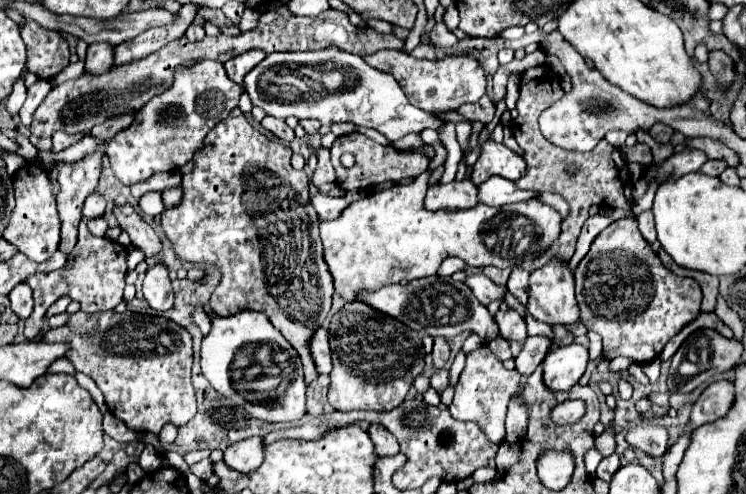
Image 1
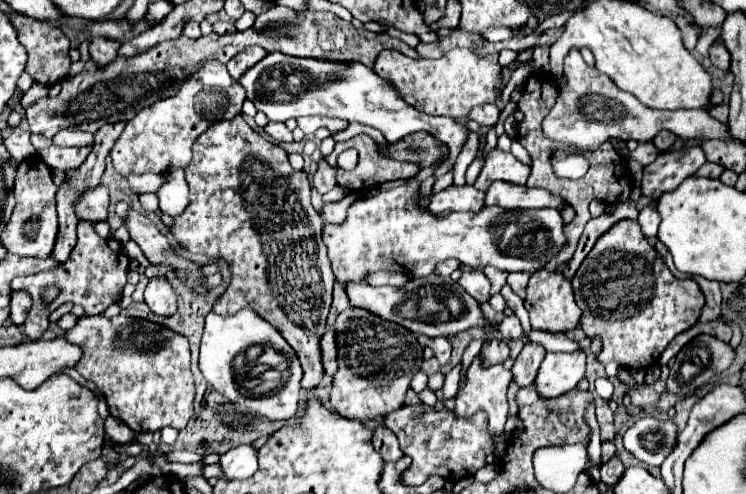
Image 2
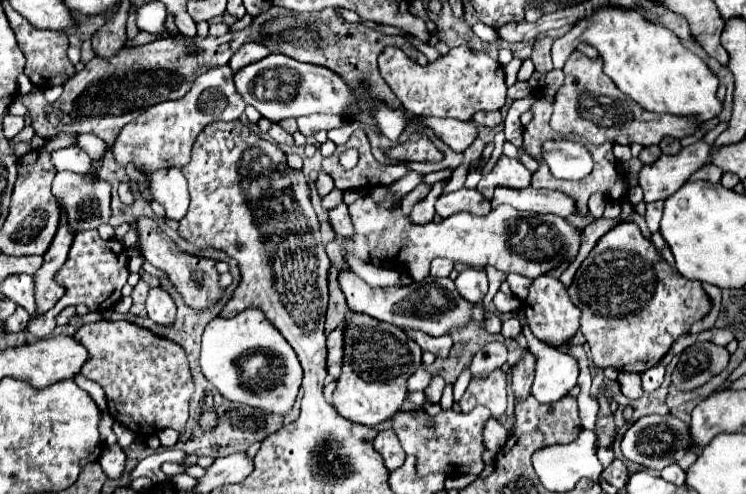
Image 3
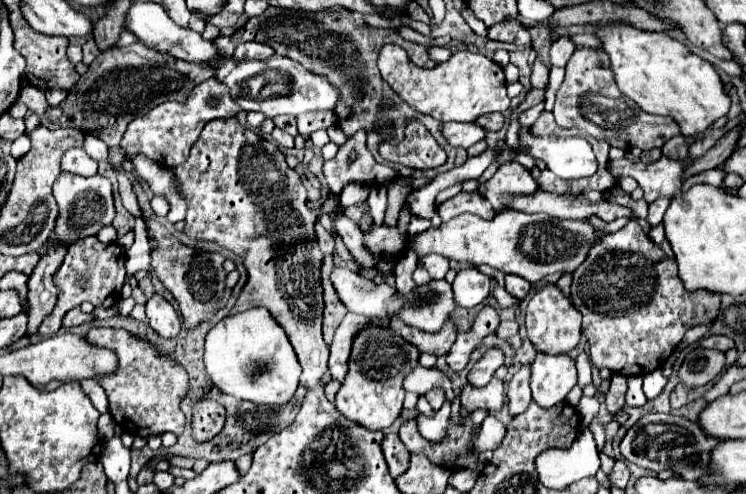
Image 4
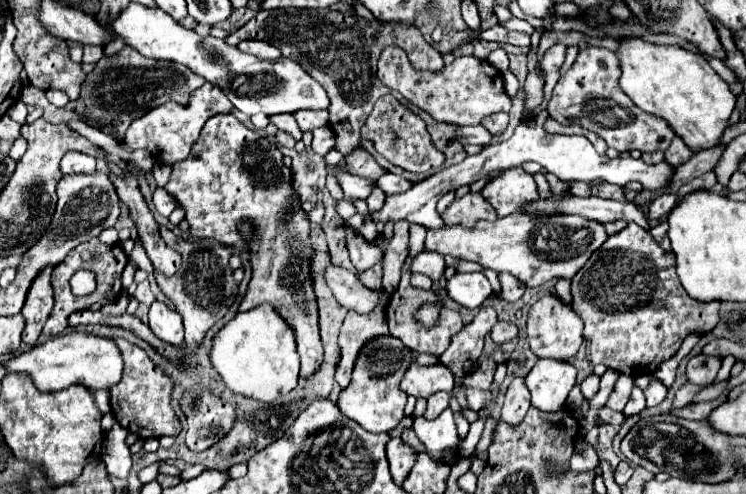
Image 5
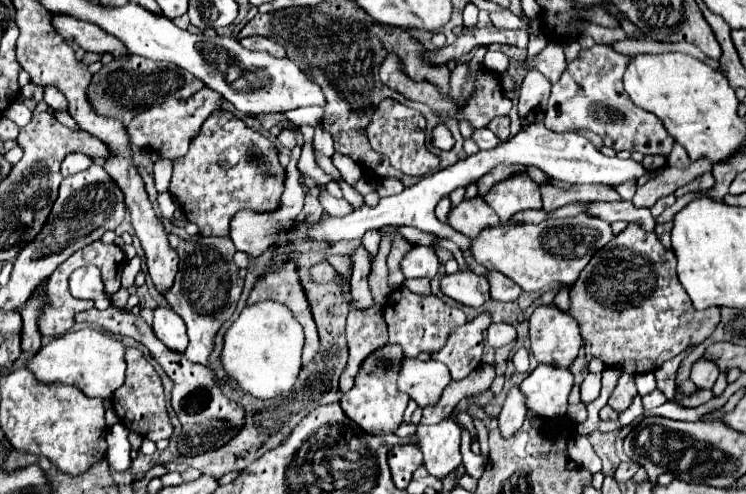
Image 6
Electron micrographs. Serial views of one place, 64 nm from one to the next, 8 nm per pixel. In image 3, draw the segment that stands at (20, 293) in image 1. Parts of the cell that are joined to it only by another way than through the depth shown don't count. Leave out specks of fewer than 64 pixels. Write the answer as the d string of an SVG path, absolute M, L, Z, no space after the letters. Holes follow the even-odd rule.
M16 306L16 312L4 322L4 330L6 332L22 332L24 328L26 328L26 324L28 324L28 312L22 308L22 306Z

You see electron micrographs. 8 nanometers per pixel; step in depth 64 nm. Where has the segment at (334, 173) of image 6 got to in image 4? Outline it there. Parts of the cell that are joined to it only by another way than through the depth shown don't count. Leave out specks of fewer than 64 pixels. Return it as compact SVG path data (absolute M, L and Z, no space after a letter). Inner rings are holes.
M350 182L342 194L340 194L340 204L346 208L346 206L352 206L356 202L362 202L368 198L368 186L362 186L362 184L356 184L356 182Z

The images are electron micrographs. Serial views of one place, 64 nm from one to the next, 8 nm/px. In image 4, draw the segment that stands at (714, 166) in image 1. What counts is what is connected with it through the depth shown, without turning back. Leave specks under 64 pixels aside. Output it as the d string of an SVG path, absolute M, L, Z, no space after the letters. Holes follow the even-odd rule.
M712 168L712 170L706 170L706 172L700 172L700 174L686 178L682 184L682 190L688 190L690 186L700 184L700 182L710 184L710 186L722 186L722 178L724 178L724 172L720 168Z

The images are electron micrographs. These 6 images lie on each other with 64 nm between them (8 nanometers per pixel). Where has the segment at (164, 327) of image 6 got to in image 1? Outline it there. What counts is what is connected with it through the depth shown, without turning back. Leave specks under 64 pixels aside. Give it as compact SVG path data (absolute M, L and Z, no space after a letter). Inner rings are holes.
M164 262L154 264L146 276L144 276L144 284L142 284L142 292L146 302L154 308L154 310L168 310L174 304L174 292L172 292L172 284L168 278L168 266Z

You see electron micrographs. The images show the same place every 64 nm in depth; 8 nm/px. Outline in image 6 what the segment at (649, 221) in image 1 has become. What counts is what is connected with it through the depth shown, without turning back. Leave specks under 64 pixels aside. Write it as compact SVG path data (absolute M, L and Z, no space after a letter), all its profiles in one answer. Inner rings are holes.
M670 194L670 196L664 196L664 198L660 198L652 208L650 208L650 212L652 212L652 216L654 218L658 218L666 208L670 208L672 204L676 202L676 196L674 194Z

